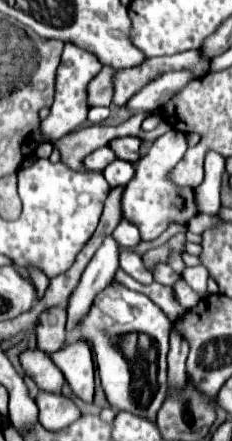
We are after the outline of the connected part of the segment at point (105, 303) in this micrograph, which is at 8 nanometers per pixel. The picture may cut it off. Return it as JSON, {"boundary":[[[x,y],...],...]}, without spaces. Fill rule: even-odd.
{"boundary":[[[113,281],[105,291],[101,291],[101,295],[97,295],[89,315],[81,321],[77,331],[81,333],[81,339],[91,343],[91,347],[95,351],[97,371],[99,371],[101,385],[103,385],[103,391],[105,391],[111,407],[117,411],[129,411],[133,415],[155,421],[157,411],[161,409],[165,395],[167,395],[167,351],[169,351],[171,319],[167,315],[163,315],[163,311],[149,297],[135,293],[127,287],[123,287],[121,283]],[[127,333],[147,333],[157,343],[159,371],[157,371],[157,379],[153,381],[153,395],[145,395],[145,399],[133,399],[133,397],[141,397],[141,395],[133,393],[131,369],[129,369],[129,363],[117,345],[119,339]],[[149,397],[153,397],[153,399],[149,399]]]}

